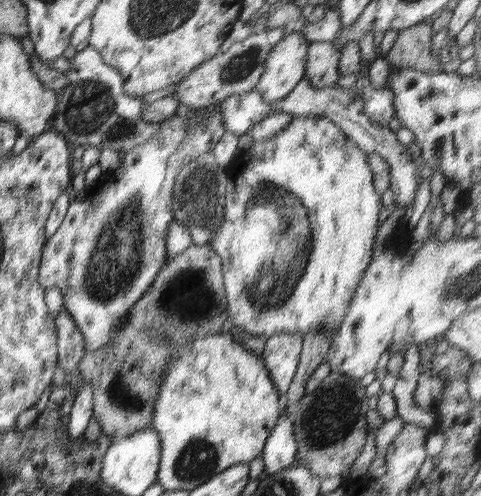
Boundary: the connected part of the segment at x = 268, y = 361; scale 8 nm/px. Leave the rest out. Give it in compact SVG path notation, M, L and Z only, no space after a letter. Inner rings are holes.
M275 332L267 338L260 355L280 395L290 388L298 368L303 335L302 332Z

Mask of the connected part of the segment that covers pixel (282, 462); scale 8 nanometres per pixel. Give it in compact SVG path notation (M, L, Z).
M282 410L262 451L264 470L268 474L282 472L296 464L297 442L293 431L292 416Z

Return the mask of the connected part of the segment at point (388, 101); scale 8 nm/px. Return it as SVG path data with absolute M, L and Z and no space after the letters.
M370 84L362 90L361 100L364 102L364 113L370 117L372 124L388 127L395 118L395 95L390 89L375 90Z

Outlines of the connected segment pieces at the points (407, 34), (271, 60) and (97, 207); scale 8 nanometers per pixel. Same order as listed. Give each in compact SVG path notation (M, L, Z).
M437 14L428 20L398 31L398 38L384 57L392 67L415 68L420 72L440 74L441 62L431 49L431 24Z
M294 31L272 48L256 87L264 102L282 102L300 83L305 76L309 43L300 31Z
M178 111L162 121L156 136L146 139L138 148L121 152L122 164L110 171L108 182L97 188L91 201L72 202L60 228L46 239L42 247L38 275L40 286L45 289L55 286L61 290L63 310L75 320L85 340L86 351L100 350L109 343L124 322L126 311L146 292L165 265L166 234L175 220L171 204L176 177L190 161L212 152L220 137L226 133L220 114L210 112L204 116L198 130L188 136L186 118L180 113Z

